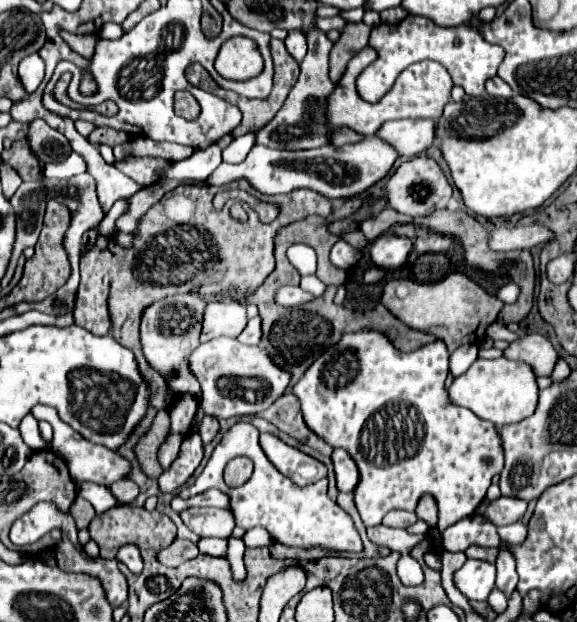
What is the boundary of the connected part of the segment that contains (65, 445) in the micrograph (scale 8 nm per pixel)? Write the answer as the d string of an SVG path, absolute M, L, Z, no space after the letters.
M38 404L36 408L32 408L32 414L38 420L46 420L46 422L52 424L52 428L54 428L54 452L64 458L64 462L68 466L68 472L70 472L70 478L74 482L94 482L94 484L100 484L100 486L112 486L114 482L118 482L122 478L128 478L132 466L126 458L122 458L120 454L116 454L116 452L112 452L112 450L108 450L100 444L94 444L94 442L82 438L66 422L60 420L60 416L54 408Z

